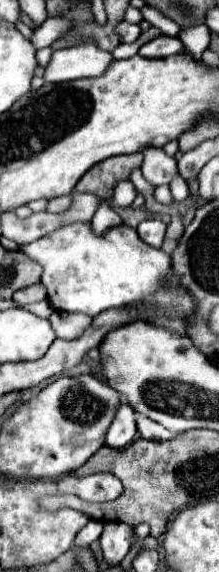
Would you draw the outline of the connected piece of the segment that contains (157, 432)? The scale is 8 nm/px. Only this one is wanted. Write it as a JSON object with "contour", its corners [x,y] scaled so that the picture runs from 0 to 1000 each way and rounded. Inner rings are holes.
{"contour":[[[635,729],[626,733],[626,750],[644,757],[653,767],[689,767],[689,771],[763,771],[763,767],[790,767],[808,764],[799,757],[763,753],[744,743],[671,733],[671,729]]]}

